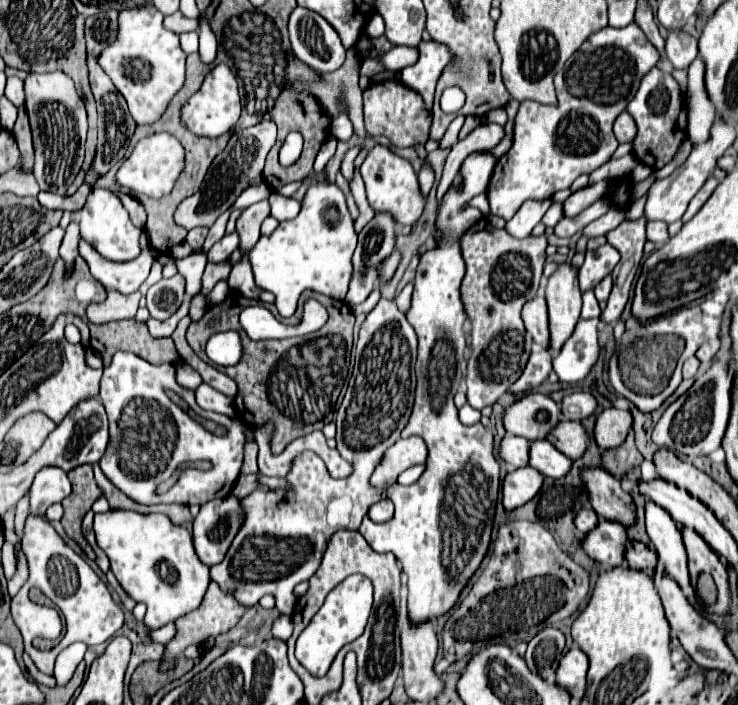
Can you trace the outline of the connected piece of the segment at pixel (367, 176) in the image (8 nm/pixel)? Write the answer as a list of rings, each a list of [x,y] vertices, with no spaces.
[[[376,145],[370,149],[364,163],[360,165],[360,173],[366,183],[368,203],[374,211],[388,211],[396,215],[396,221],[400,225],[414,225],[420,219],[420,215],[424,213],[426,195],[422,195],[418,185],[418,175],[406,159],[398,157],[396,153],[392,153],[382,145]]]

